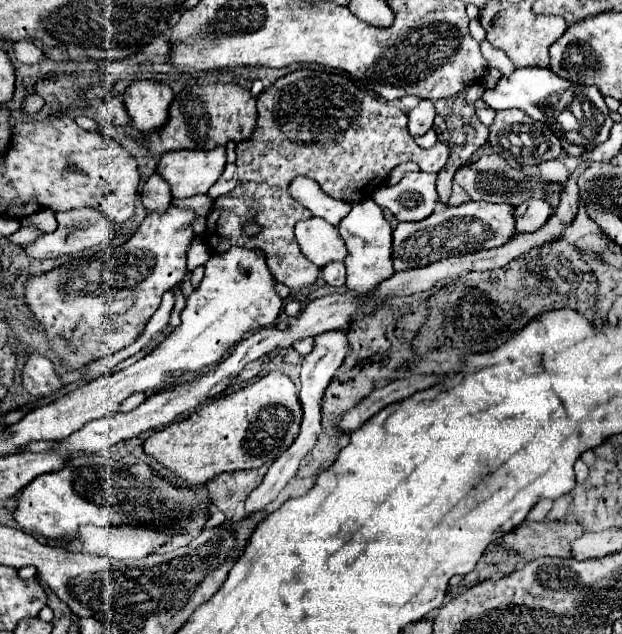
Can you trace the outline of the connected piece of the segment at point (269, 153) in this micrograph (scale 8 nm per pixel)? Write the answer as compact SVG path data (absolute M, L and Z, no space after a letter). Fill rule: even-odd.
M311 68L293 70L261 92L261 96L257 98L257 110L259 116L251 140L243 140L237 144L237 160L235 160L239 170L237 186L229 194L219 196L213 202L211 214L207 216L209 234L205 242L211 246L211 252L225 252L229 246L263 250L275 280L283 282L293 292L313 284L319 274L319 268L313 266L311 260L307 260L303 254L299 254L299 244L297 240L293 240L295 222L307 218L307 210L297 200L293 200L287 190L289 182L295 176L303 174L313 178L323 188L323 192L327 192L333 198L345 202L361 202L375 194L375 190L387 180L389 172L395 166L403 162L415 162L423 172L437 174L449 158L449 146L443 142L435 142L435 146L429 150L419 148L409 136L407 114L393 108L389 102L383 104L369 92L359 90L353 84L353 80L343 74L311 70ZM247 222L255 222L261 230L255 236L247 236L243 230Z

